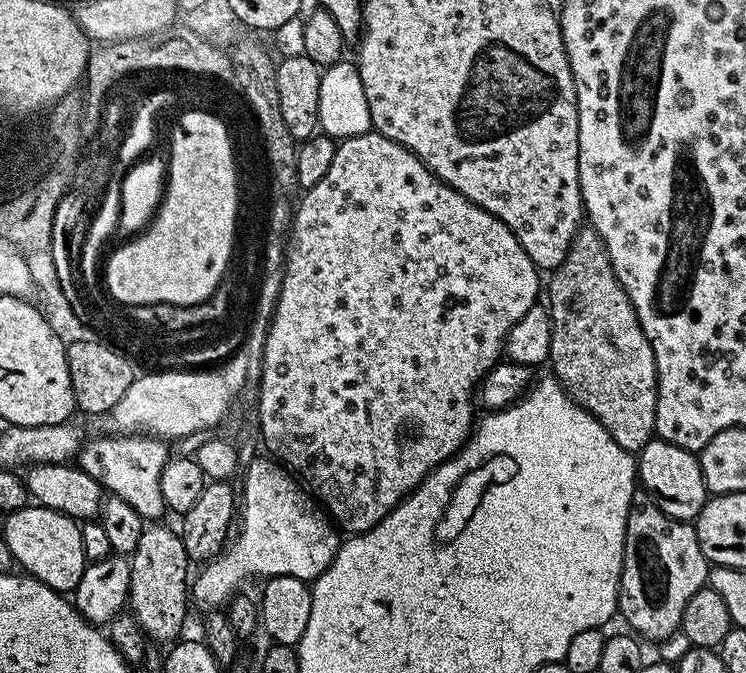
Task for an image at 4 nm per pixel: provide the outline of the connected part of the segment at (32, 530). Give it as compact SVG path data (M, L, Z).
M29 506L17 512L7 513L3 520L2 539L6 542L6 546L10 546L13 561L19 567L21 564L24 567L21 569L27 575L34 577L35 580L42 581L43 584L61 594L71 593L78 586L86 567L86 559L84 560L84 536L80 533L81 525L77 521L70 516L62 515L61 512L39 506Z

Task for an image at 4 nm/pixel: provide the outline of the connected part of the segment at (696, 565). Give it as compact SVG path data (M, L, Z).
M637 491L628 511L624 565L618 593L618 612L633 628L629 629L652 640L677 635L686 602L690 602L690 598L707 585L709 567L698 546L695 527L687 520L670 518L647 492Z

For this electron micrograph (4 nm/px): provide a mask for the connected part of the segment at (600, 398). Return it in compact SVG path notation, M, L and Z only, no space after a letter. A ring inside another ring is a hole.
M581 227L572 239L566 258L551 276L552 281L546 284L546 307L552 315L550 365L556 371L555 379L608 431L622 450L639 454L656 436L656 359L634 306L614 274L610 254L600 235L591 227Z

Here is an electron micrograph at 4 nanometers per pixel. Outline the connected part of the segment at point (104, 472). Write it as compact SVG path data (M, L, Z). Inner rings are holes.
M115 434L116 436L104 436L101 440L92 440L83 445L78 452L78 464L86 474L90 474L95 480L99 480L105 489L108 488L113 497L124 499L138 515L145 521L156 522L161 519L160 515L165 515L164 499L160 489L160 479L162 470L168 464L170 453L163 439L153 438L148 434Z

